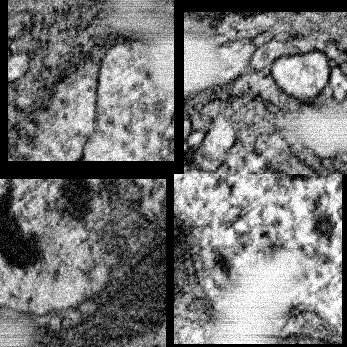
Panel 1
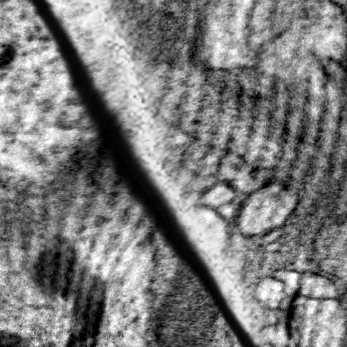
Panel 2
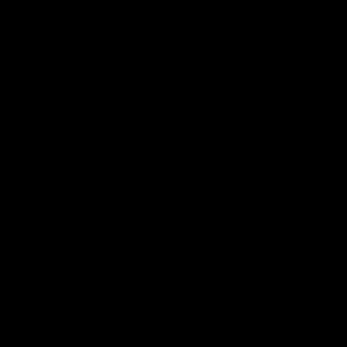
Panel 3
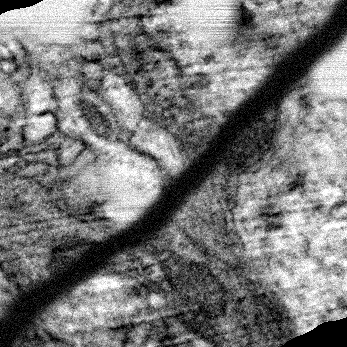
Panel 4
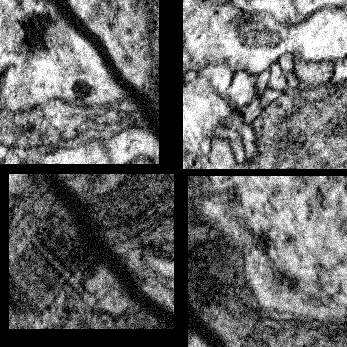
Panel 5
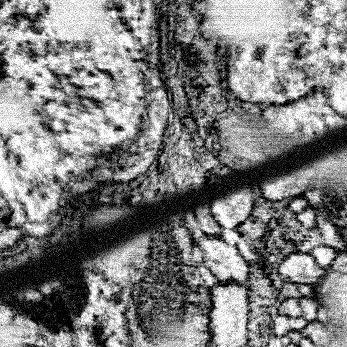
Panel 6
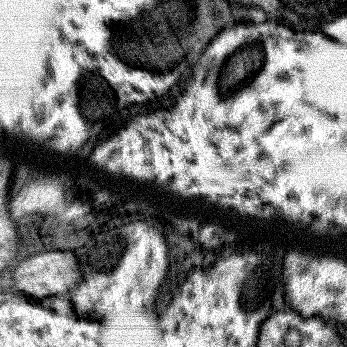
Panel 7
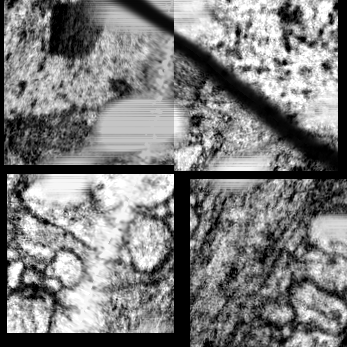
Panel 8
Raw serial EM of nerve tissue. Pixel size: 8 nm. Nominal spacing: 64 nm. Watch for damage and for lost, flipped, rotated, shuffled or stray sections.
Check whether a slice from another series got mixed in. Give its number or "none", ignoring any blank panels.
7

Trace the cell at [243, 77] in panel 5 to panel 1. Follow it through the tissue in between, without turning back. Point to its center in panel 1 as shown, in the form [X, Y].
[214, 153]

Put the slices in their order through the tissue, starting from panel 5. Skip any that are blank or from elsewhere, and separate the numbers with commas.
5, 4, 8, 2, 6, 1

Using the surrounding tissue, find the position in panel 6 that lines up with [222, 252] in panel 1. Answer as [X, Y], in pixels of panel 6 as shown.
[98, 154]

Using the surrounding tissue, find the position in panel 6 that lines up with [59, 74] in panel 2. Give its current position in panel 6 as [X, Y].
[46, 88]

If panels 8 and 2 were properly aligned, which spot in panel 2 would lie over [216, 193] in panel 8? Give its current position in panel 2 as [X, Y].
[192, 167]

